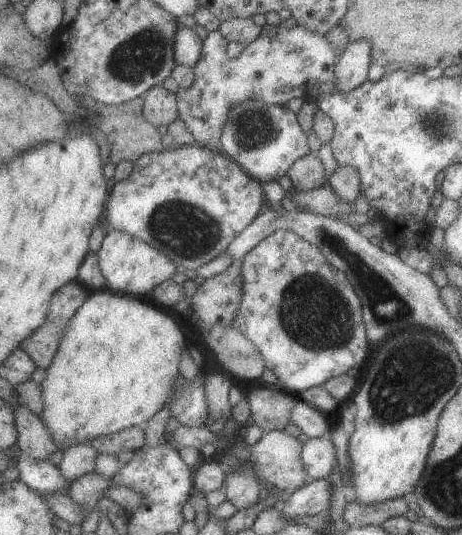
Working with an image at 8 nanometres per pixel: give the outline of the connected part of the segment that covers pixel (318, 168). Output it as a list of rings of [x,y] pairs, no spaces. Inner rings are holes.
[[[316,153],[301,157],[288,171],[292,186],[299,191],[315,190],[330,183],[326,174],[326,169]]]

